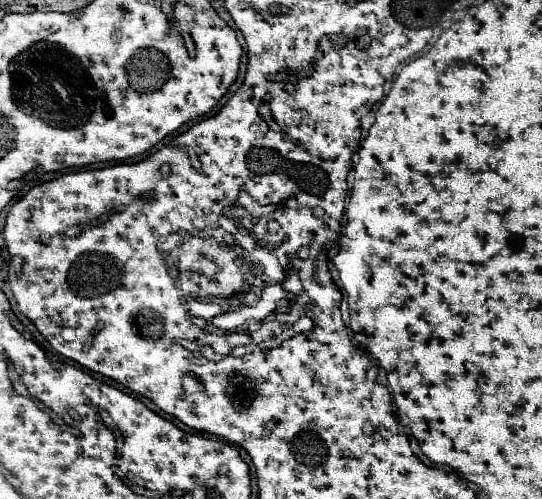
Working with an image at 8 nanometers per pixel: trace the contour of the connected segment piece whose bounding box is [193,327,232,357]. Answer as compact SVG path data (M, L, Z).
M198 327L198 331L200 331L200 337L198 337L198 341L195 342L198 346L209 345L213 348L213 350L224 357L228 357L230 353L230 346L227 345L227 340L225 338L230 338L230 334L224 333L209 333L205 332L203 329Z

